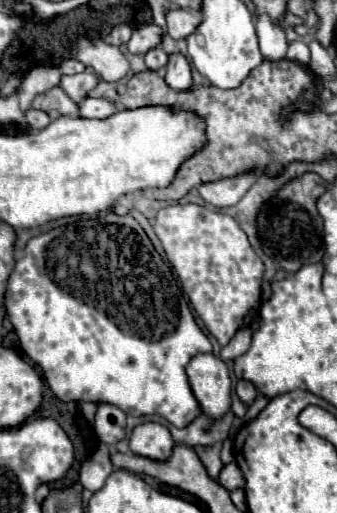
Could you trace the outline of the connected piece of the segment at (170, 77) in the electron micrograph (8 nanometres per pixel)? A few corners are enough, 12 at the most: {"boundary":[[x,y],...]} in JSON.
{"boundary":[[183,55],[169,57],[165,81],[175,91],[193,89]]}

